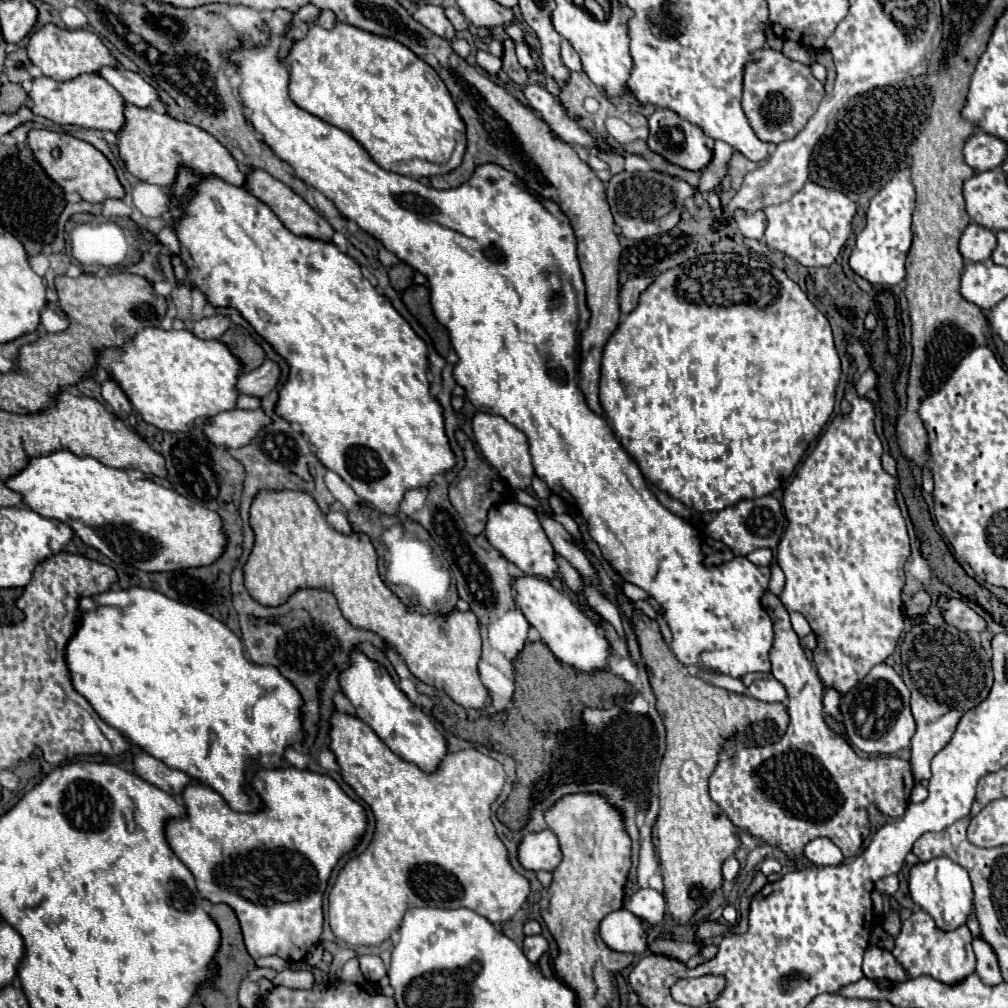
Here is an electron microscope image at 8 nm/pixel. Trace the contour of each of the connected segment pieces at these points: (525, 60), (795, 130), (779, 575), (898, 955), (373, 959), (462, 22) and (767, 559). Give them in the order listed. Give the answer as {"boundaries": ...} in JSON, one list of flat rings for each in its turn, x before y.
{"boundaries":[[[515,42,515,51,516,51,517,59,521,64,521,66,523,66,525,69,537,71,536,63,531,57,529,48,526,44]],[[769,46,759,48,755,56,743,68,743,112,753,128,753,132,771,144,779,144,795,138,815,114,819,102,823,100,823,84,811,74,811,66,787,58]],[[773,564,771,566,771,582,769,582,769,590,773,592,773,594,781,594,783,592,783,584,785,584,785,576,783,576,783,572,781,572,781,568,777,566,777,564]],[[919,910,913,912,903,922,903,928,895,938,895,948,891,954,911,978,927,974,945,984,955,984,975,970,975,954,971,948,971,938,973,936,967,926,959,926,955,930,941,930,925,910]],[[359,956,359,964,361,972,371,982,379,982,385,976,385,964,379,956]],[[447,8,447,10,445,10,445,16,451,20,451,24,453,24,459,32,467,30,467,20,465,20,465,16,459,12,459,8]],[[757,548,755,552,751,552,751,556,747,556,753,564,757,566,769,566,773,560,773,552,769,548]]]}

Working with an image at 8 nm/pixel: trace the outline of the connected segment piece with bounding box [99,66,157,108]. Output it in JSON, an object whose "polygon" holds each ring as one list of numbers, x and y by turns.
{"polygon":[[123,66,101,68,99,74,131,104,139,108,147,108,157,102,157,92,151,84,147,84,137,72,131,72]]}

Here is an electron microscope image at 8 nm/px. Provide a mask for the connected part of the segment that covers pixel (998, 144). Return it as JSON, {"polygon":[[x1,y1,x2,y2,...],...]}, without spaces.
{"polygon":[[977,132,965,142,963,156,975,172,985,172,1003,164,1003,160,1007,158,1007,144,1003,144,1003,140,999,140,997,136]]}

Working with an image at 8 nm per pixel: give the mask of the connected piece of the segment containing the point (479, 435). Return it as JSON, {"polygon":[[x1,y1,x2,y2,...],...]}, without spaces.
{"polygon":[[477,412,473,416,473,434,475,434,475,440,477,440,483,456,497,468,497,472,505,478,505,482,511,488,519,488,519,490,529,488,535,472,533,472,533,464,531,464,531,456,529,456,529,444,527,444,527,438,523,432,519,432,513,424,503,420,503,416]]}

